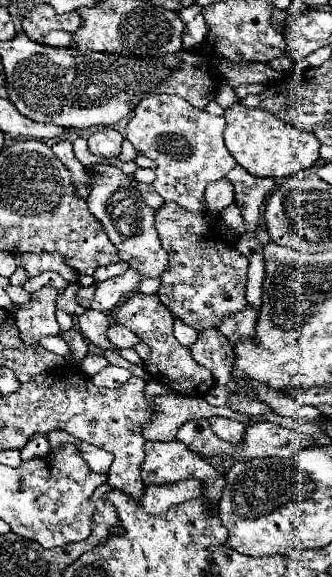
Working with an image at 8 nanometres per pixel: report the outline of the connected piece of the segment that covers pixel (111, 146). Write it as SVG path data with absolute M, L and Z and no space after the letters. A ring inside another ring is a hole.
M108 127L104 131L98 131L94 133L90 139L88 139L88 149L94 153L94 155L100 155L100 157L116 157L120 155L120 145L122 145L122 133Z

